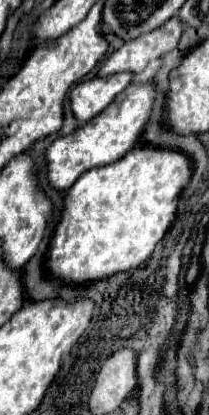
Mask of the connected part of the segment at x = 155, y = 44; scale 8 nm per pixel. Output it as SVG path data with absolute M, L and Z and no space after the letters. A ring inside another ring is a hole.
M172 17L170 21L166 21L166 25L150 33L144 33L142 37L126 41L118 51L114 51L106 59L98 75L112 75L120 71L140 73L146 69L148 63L172 51L178 45L182 33L184 33L184 23L178 17Z

